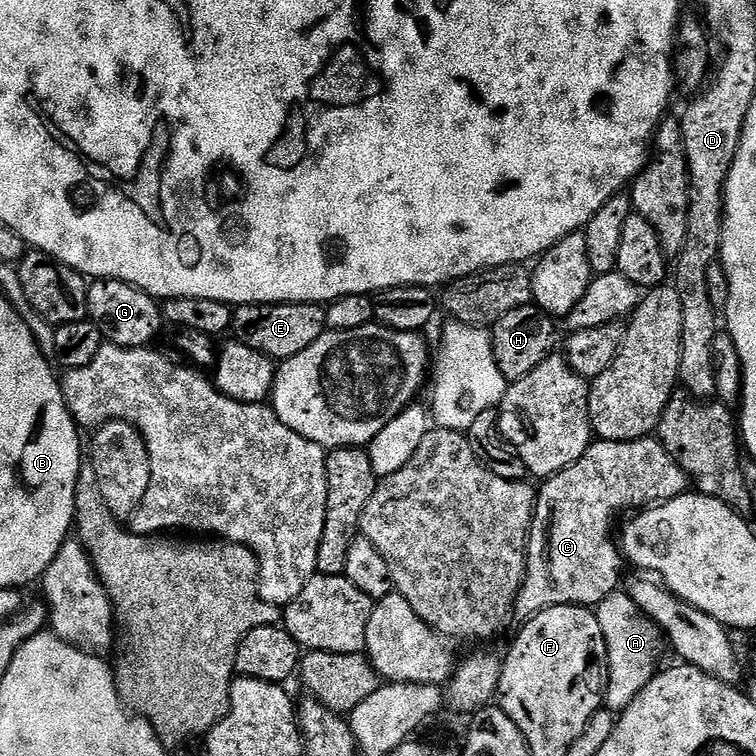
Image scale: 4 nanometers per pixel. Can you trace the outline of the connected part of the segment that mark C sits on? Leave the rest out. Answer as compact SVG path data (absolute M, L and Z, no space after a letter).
M645 438L642 440L627 440L626 442L614 442L613 440L597 439L586 450L586 454L582 454L582 458L578 458L578 462L574 462L570 466L566 466L566 470L562 470L558 474L547 477L543 481L544 485L539 485L536 494L536 509L532 515L532 530L528 533L528 565L524 571L524 584L520 587L520 593L516 599L516 607L514 609L515 619L523 622L529 620L532 616L537 616L544 608L553 608L559 604L578 604L581 606L597 606L609 594L617 591L622 584L622 576L620 580L620 564L622 565L622 552L612 541L612 523L616 520L619 512L624 512L627 508L636 507L636 510L643 509L645 506L655 506L663 501L672 500L675 496L682 496L689 491L690 481L687 474L678 466L678 462L674 462L674 458L666 451L664 445L656 438Z

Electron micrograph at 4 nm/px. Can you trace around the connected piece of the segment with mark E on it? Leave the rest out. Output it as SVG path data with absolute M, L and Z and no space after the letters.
M242 304L233 311L231 335L246 346L283 362L318 342L328 328L328 313L318 304Z

